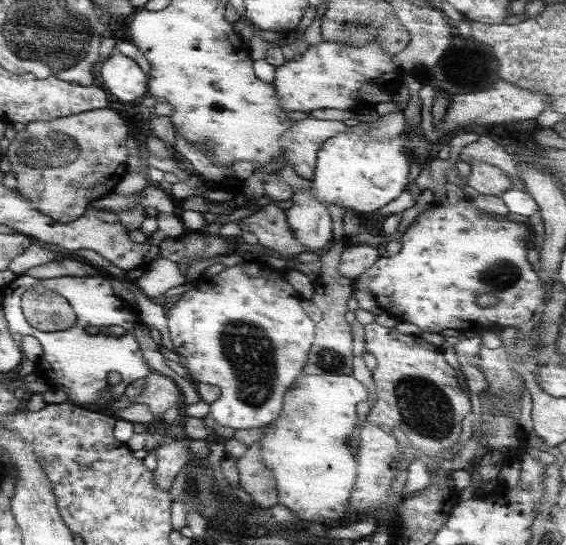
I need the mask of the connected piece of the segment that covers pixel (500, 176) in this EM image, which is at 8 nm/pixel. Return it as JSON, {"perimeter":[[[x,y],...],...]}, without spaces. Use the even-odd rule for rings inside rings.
{"perimeter":[[[478,160],[472,162],[470,166],[471,174],[467,179],[467,186],[479,194],[499,197],[512,188],[512,180],[500,168]]]}

